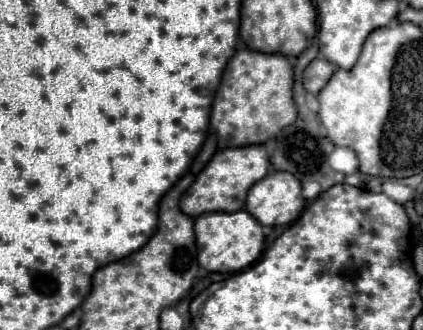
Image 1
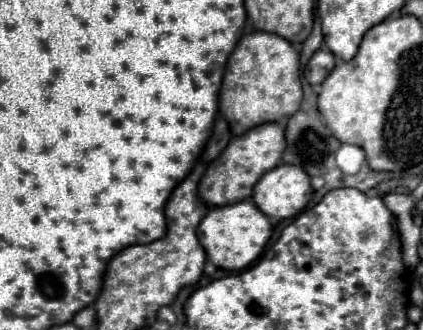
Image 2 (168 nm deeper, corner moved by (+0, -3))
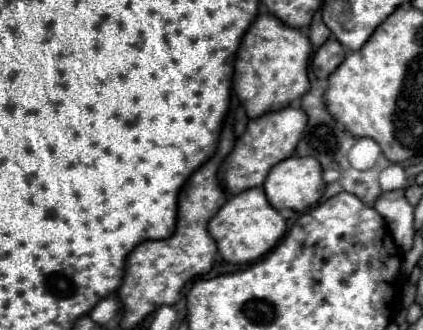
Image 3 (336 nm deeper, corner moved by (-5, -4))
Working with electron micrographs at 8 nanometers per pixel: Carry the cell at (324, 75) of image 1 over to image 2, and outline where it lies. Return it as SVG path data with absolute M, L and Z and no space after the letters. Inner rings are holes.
M317 50L313 56L311 56L311 60L309 60L309 64L307 64L307 68L305 68L305 80L311 84L311 86L317 86L317 84L321 84L327 76L329 76L329 72L333 70L333 66L337 64L337 60L333 58L333 54L329 54L327 50Z

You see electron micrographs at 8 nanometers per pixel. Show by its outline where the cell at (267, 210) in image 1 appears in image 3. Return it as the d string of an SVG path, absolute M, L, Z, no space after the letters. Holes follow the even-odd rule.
M288 157L282 163L274 165L270 169L270 175L266 177L264 191L270 201L270 205L278 211L282 209L294 209L294 211L304 211L312 205L318 203L324 191L324 179L322 179L322 167L318 159L314 157Z

